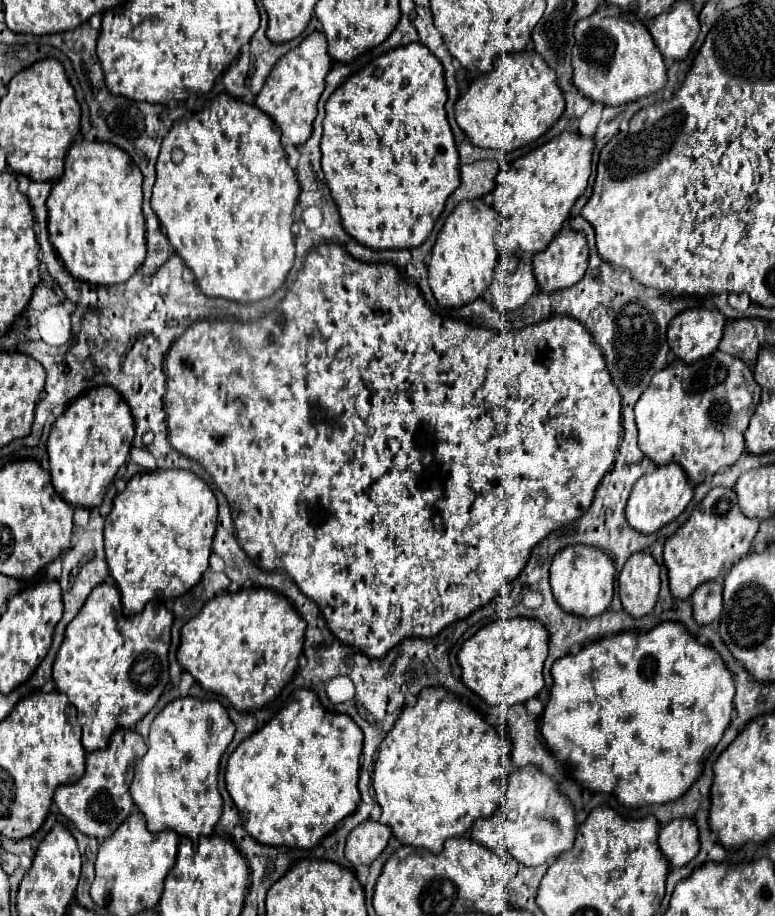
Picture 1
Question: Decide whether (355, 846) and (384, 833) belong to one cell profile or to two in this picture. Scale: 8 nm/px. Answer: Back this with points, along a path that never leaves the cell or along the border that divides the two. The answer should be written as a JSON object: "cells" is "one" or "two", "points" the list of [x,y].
{"cells":"one","points":[[358,846],[366,834]]}

